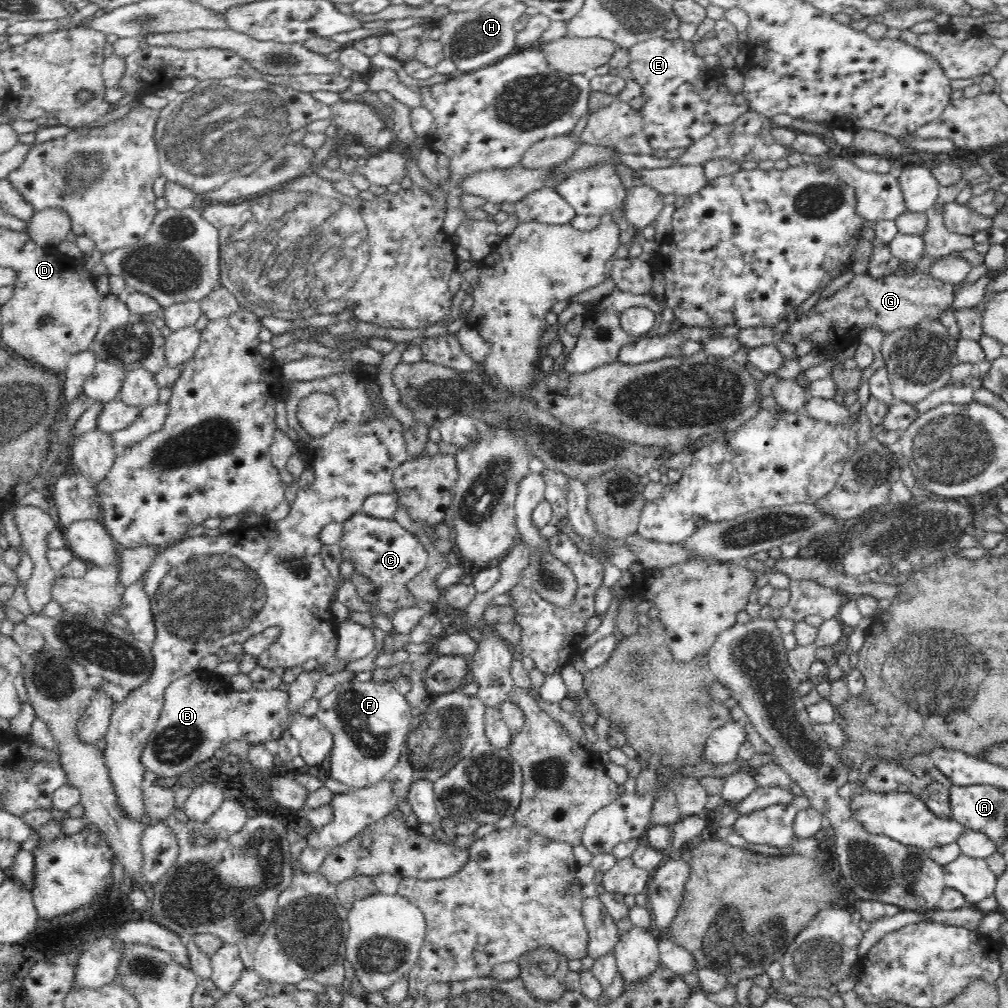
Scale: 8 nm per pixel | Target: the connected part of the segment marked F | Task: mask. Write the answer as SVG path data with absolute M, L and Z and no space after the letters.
M356 679L341 682L336 688L319 700L316 717L334 735L334 750L329 757L330 775L334 780L351 789L374 786L392 772L400 760L402 748L406 743L409 725L412 721L411 708L392 682L376 683L372 680L358 682Z

